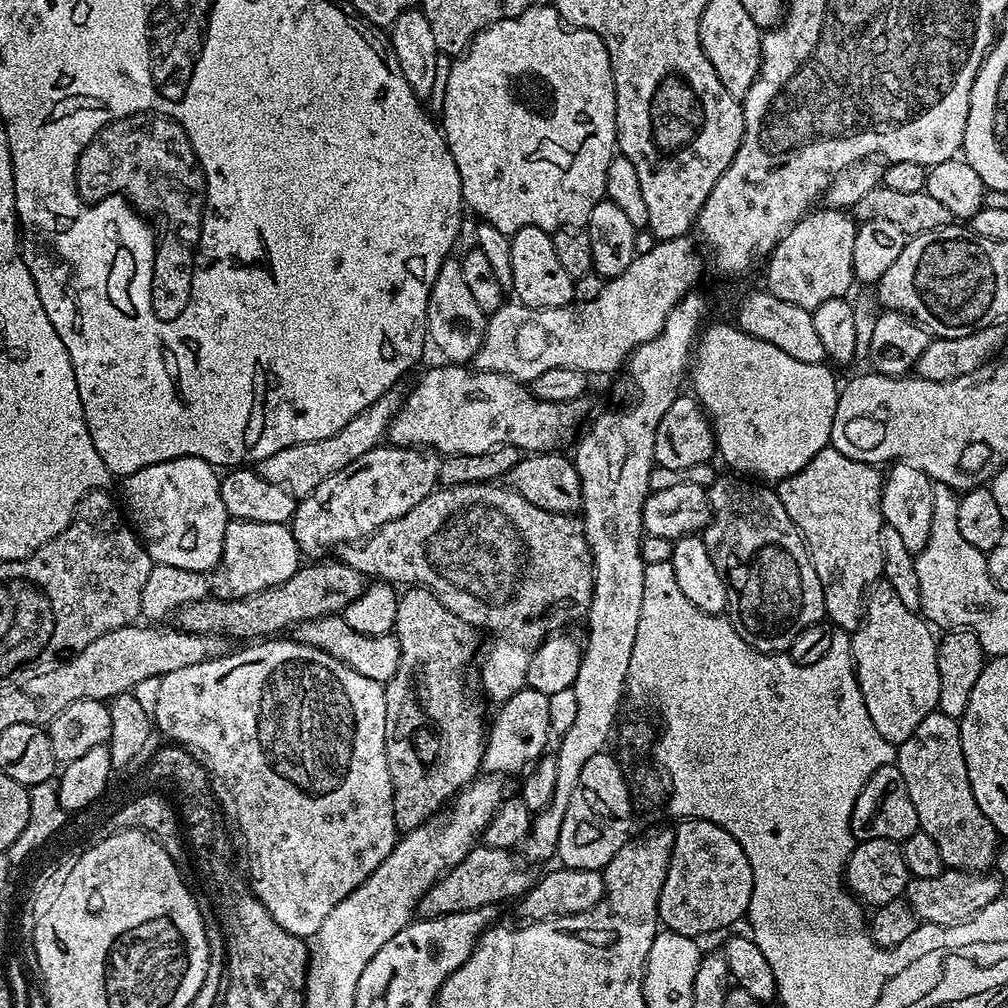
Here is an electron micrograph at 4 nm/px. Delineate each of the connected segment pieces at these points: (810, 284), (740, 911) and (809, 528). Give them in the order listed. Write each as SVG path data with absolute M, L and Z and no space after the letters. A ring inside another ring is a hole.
M827 206L818 208L801 216L800 221L776 243L766 260L767 291L782 298L782 302L794 302L794 306L809 310L830 298L847 297L856 280L854 238L857 221L847 211Z
M684 818L675 825L674 846L666 870L666 882L662 882L662 894L658 898L659 923L667 931L677 932L686 938L704 936L707 932L716 932L719 928L728 928L745 919L750 906L750 894L754 890L754 874L750 862L738 846L738 842L722 826L709 820Z
M831 446L818 450L818 454L810 458L805 468L798 470L798 474L779 481L774 488L782 506L786 506L786 514L790 514L794 526L803 536L804 545L808 548L808 556L812 559L814 574L818 574L818 582L822 582L825 617L839 631L849 634L855 632L864 623L865 597L877 583L875 580L879 581L884 575L880 541L880 532L885 526L882 514L883 489L884 476L877 465L863 464L846 458L846 454Z

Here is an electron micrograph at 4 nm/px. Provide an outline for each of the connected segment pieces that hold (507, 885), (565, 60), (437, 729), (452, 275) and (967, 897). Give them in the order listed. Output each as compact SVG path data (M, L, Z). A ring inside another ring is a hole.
M475 846L469 850L456 866L436 880L419 902L418 912L421 917L444 916L458 911L478 910L482 906L503 905L503 900L515 901L531 890L534 875L527 868L519 855L513 854L507 848L490 848Z
M555 6L527 8L509 20L499 20L488 28L484 28L477 36L472 37L472 43L466 51L455 57L450 66L450 78L446 78L446 94L442 109L442 131L444 141L448 144L450 154L454 158L454 166L458 166L458 178L462 182L462 198L469 209L480 215L485 224L494 226L494 230L502 230L510 238L518 230L526 226L543 228L551 234L557 228L565 226L584 226L590 218L590 210L594 210L597 202L605 199L606 170L610 170L612 157L617 155L616 146L616 87L610 66L610 54L598 38L585 28L573 28L565 24Z
M412 586L396 602L394 635L400 647L400 661L394 678L384 685L386 698L386 762L392 779L392 805L396 827L409 830L432 819L443 809L444 803L456 797L477 776L481 775L486 743L486 720L468 701L464 689L464 671L476 648L477 629L458 618L431 590Z
M459 259L445 260L428 295L428 340L436 343L445 361L464 366L475 361L478 350L484 345L488 321L489 317L478 307L478 302L474 302L466 286Z
M948 868L934 878L912 878L908 881L906 899L908 905L921 922L941 924L949 928L967 920L973 920L990 902L1002 894L1002 881L996 874L961 872L958 868Z

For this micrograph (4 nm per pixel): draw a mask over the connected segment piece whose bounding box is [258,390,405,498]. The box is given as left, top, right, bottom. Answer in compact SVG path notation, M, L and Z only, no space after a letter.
M400 390L382 394L378 402L374 402L366 410L362 410L362 414L346 422L346 426L342 426L338 434L330 438L322 438L313 444L286 446L286 450L278 450L278 454L270 454L270 458L262 458L258 465L260 476L266 478L266 482L274 482L274 486L282 486L286 494L297 498L309 496L314 486L318 486L318 482L326 482L330 474L338 474L338 470L350 466L354 458L362 458L362 454L381 447L382 441L388 435L392 419L404 405L404 397L405 393Z

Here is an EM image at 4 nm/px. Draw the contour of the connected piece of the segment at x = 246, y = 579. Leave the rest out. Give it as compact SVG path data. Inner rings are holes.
M229 519L220 563L210 576L210 588L219 599L241 600L286 582L302 567L302 553L288 524Z

